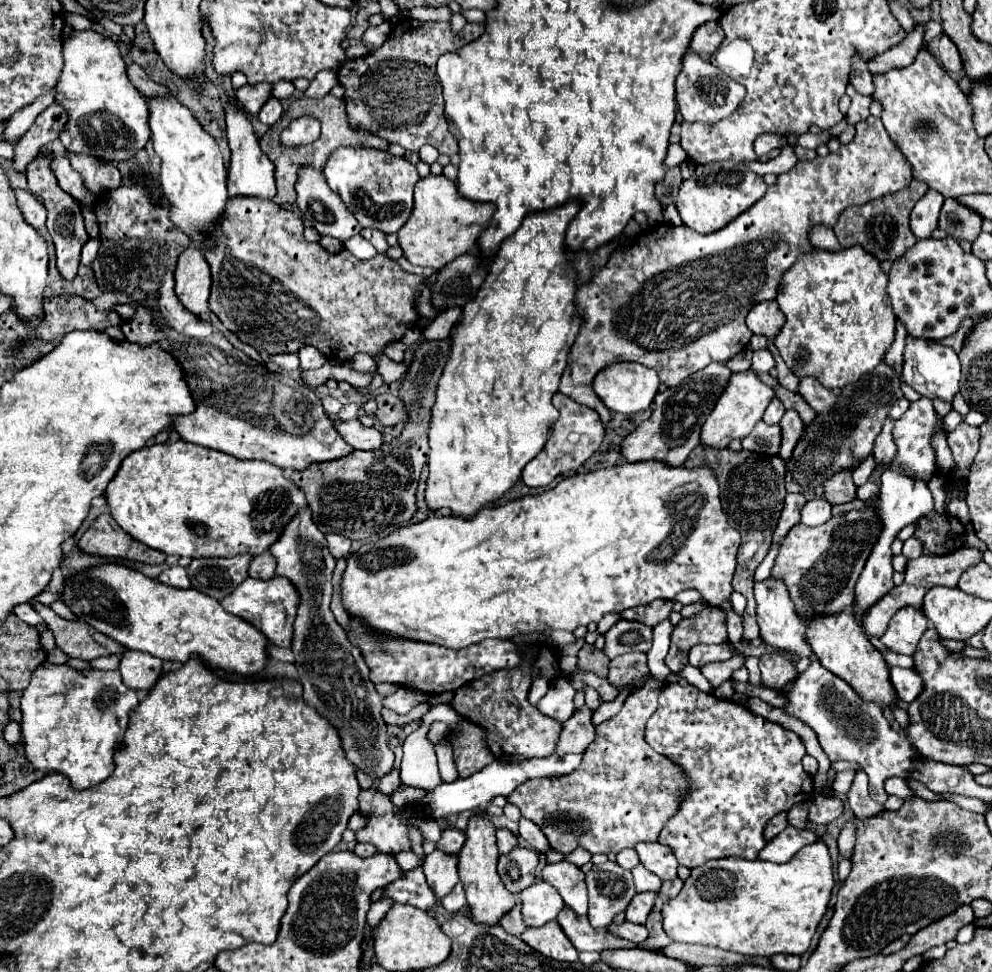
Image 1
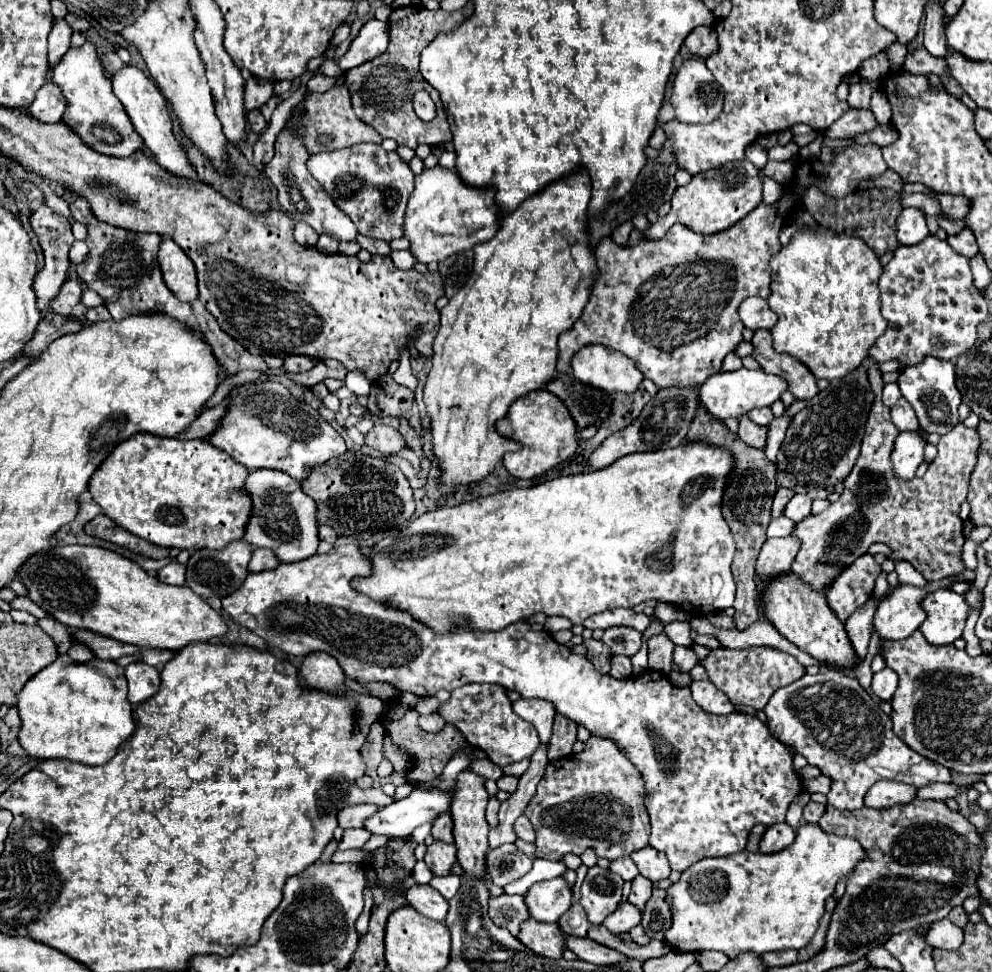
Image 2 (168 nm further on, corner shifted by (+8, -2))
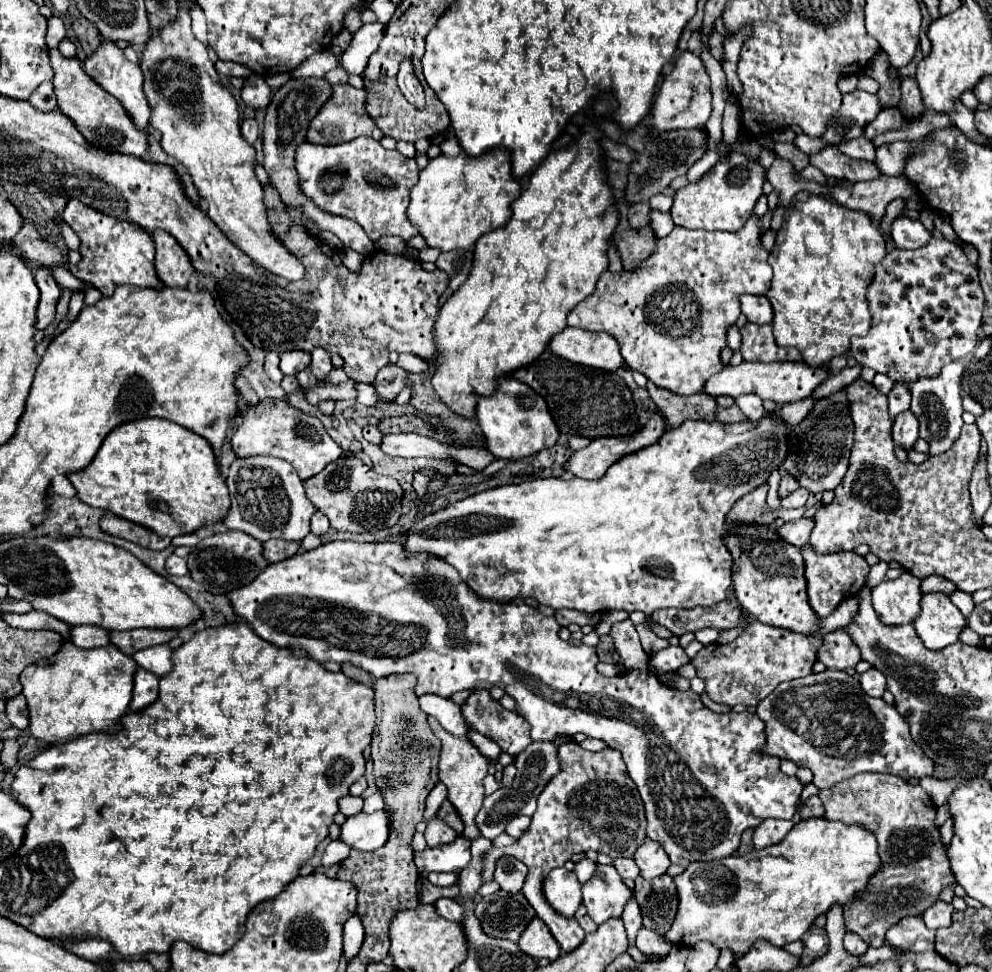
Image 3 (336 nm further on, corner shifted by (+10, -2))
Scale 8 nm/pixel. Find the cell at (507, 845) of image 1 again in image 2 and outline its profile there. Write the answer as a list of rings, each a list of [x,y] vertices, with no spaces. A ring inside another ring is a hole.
[[[491,796],[491,798],[489,798],[489,804],[487,804],[487,822],[489,822],[489,826],[491,826],[491,828],[497,824],[499,804],[501,804],[501,802],[497,800],[497,796]]]

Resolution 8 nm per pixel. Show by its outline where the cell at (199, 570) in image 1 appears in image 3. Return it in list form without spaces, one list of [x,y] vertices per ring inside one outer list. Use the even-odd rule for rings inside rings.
[[[237,530],[213,534],[201,540],[189,554],[189,576],[199,584],[211,584],[221,594],[229,594],[231,590],[249,584],[265,568],[267,562],[261,556],[261,542]]]

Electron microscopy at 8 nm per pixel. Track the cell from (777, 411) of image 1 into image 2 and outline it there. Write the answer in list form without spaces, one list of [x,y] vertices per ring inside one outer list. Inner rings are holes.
[[[755,408],[755,410],[749,410],[747,416],[749,416],[755,424],[759,424],[759,426],[767,426],[767,424],[773,420],[771,408]]]

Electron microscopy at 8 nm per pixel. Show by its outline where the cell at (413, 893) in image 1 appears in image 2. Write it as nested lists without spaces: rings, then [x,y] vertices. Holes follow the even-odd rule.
[[[429,884],[427,886],[413,886],[405,892],[409,906],[413,906],[417,912],[425,914],[431,920],[445,920],[449,902]]]

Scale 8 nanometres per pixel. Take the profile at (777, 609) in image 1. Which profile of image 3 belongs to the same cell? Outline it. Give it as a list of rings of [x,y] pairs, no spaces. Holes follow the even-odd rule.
[[[799,518],[795,522],[787,522],[781,528],[777,528],[777,534],[789,542],[791,546],[803,548],[805,542],[809,540],[809,534],[813,530],[813,518]]]

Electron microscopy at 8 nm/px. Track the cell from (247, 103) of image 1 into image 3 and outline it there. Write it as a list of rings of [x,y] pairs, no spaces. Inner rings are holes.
[[[251,74],[249,78],[245,78],[241,98],[249,108],[265,108],[269,104],[269,94],[271,94],[271,88],[261,76]]]

